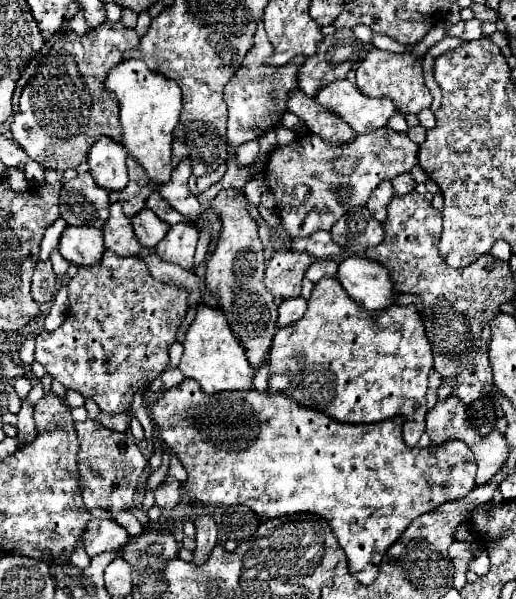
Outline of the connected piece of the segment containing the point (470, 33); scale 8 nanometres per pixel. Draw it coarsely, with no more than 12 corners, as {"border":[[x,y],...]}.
{"border":[[479,19],[465,21],[463,39],[473,41],[483,37]]}

